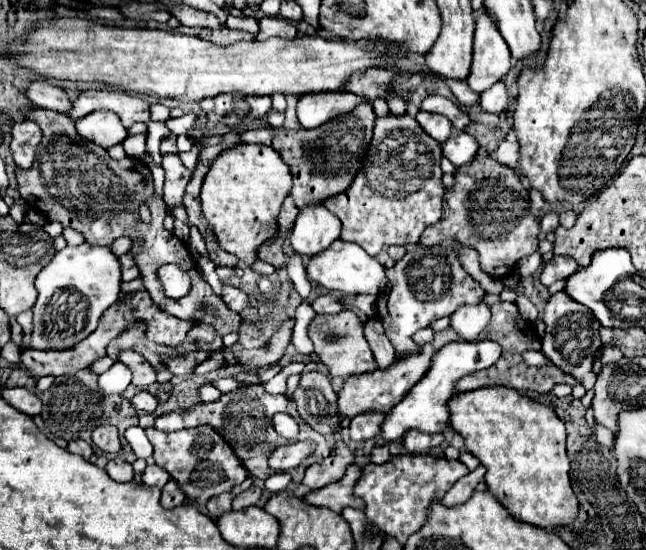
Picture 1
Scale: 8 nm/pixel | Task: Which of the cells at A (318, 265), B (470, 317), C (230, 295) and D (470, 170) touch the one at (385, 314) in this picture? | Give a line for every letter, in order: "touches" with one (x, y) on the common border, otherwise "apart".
A: touches (387, 284)
B: touches (467, 303)
C: apart
D: touches (429, 246)

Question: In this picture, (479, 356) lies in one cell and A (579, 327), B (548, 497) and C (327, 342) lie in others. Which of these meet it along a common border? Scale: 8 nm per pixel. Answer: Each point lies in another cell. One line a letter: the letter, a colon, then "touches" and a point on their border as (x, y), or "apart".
A: apart
B: touches (449, 408)
C: apart

